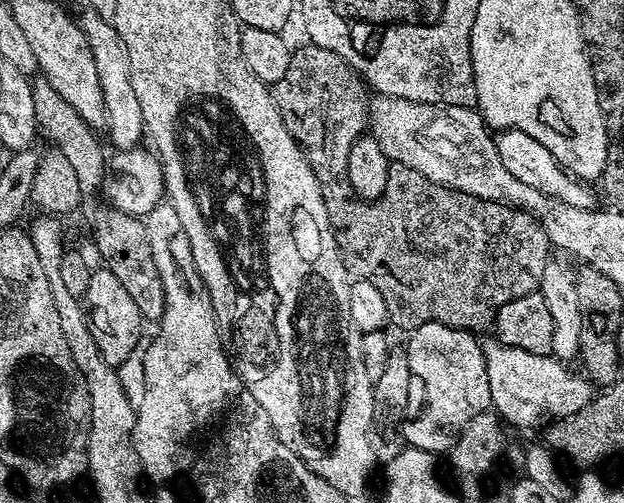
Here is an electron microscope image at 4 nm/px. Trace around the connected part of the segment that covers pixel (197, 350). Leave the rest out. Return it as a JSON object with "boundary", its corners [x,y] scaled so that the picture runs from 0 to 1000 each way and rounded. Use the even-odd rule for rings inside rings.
{"boundary":[[[256,404],[252,412],[245,412],[245,419],[236,423],[232,445],[239,467],[239,491],[245,499],[245,525],[252,529],[252,547],[258,547],[258,571],[264,571],[264,618],[252,640],[255,664],[244,674],[242,688],[237,694],[234,690],[229,702],[232,793],[220,813],[210,885],[220,897],[220,913],[226,913],[226,928],[237,950],[274,960],[285,940],[298,942],[308,922],[308,903],[300,903],[300,875],[343,821],[356,823],[372,791],[385,779],[386,767],[383,750],[370,726],[370,714],[357,694],[348,634],[341,626],[341,602],[316,539],[316,523],[309,523],[303,467],[296,467],[296,451],[290,451],[284,419],[271,404]]]}

